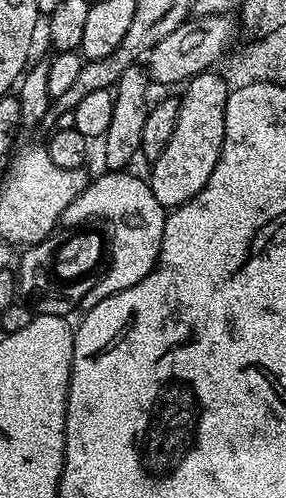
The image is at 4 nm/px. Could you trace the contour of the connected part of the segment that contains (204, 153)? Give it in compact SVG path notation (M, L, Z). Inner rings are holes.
M223 73L195 74L183 90L184 94L179 95L180 111L178 124L174 124L174 136L170 136L170 144L166 144L164 151L151 163L150 185L158 204L166 208L178 207L202 192L206 180L210 180L210 172L214 172L214 164L218 164L224 143L226 100L230 91Z

